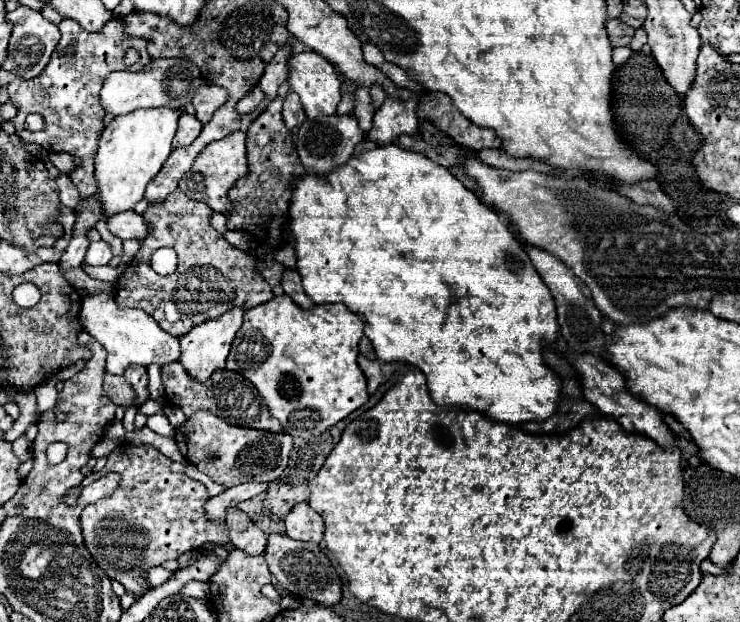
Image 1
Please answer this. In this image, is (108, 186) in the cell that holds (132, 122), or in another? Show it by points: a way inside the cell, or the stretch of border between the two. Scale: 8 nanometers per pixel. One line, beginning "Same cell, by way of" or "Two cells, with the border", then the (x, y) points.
Same cell, by way of (121, 143)

